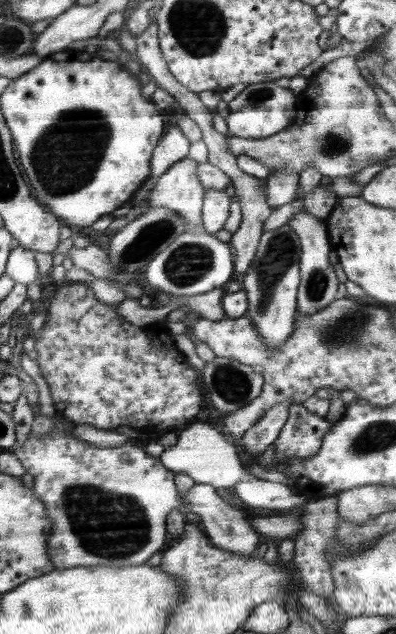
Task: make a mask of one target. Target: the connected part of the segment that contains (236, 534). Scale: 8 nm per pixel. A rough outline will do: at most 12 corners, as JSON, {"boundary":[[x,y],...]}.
{"boundary":[[195,483],[183,498],[198,514],[211,544],[246,557],[258,532],[222,499]]}

